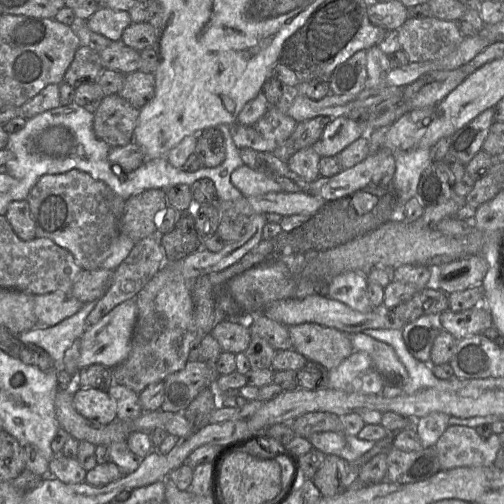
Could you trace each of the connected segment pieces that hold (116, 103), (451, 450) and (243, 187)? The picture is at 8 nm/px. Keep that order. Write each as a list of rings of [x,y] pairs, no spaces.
[[[119,94],[105,96],[93,114],[93,129],[98,139],[112,148],[133,142],[139,109]]]
[[[449,425],[437,441],[435,448],[442,469],[457,467],[493,468],[503,443],[493,433],[484,439],[476,428],[464,425]]]
[[[246,165],[238,167],[232,172],[231,182],[246,197],[281,192],[281,186],[274,179]]]

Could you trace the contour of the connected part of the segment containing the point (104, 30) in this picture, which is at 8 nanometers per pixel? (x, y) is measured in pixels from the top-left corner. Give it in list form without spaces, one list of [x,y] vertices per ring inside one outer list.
[[[100,6],[86,21],[88,28],[110,41],[119,41],[126,27],[131,24],[128,11],[113,10]]]

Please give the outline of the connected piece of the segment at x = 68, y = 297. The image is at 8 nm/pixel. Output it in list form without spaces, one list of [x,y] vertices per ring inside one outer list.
[[[71,292],[34,295],[34,313],[38,326],[52,327],[76,314],[83,304]]]

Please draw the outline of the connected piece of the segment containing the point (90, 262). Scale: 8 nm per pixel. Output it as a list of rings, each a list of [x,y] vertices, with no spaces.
[[[79,170],[42,176],[26,199],[35,223],[36,237],[50,239],[68,250],[83,270],[101,269],[103,254],[119,233],[119,218],[111,210],[112,195],[116,194],[106,183],[95,180],[89,174]]]

